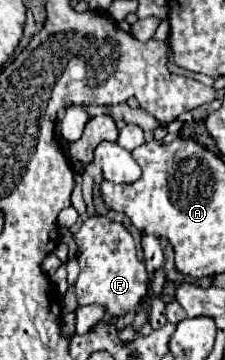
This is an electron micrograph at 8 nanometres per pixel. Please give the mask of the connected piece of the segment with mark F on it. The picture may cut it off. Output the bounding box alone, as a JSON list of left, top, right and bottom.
[75,215,147,319]

